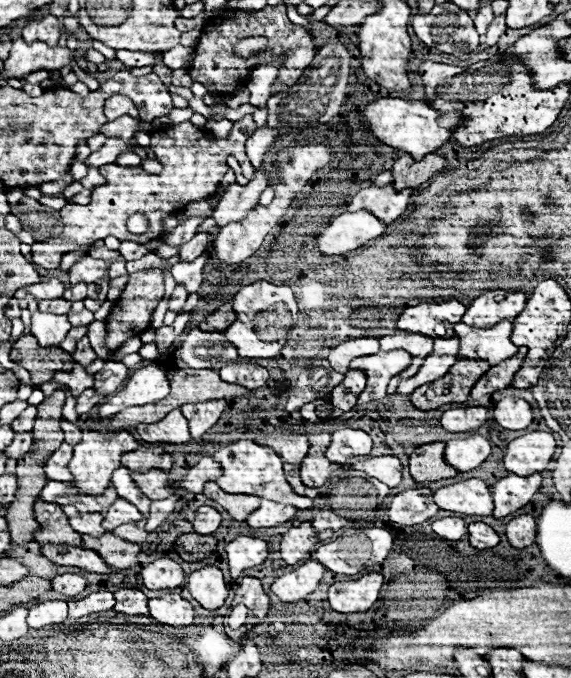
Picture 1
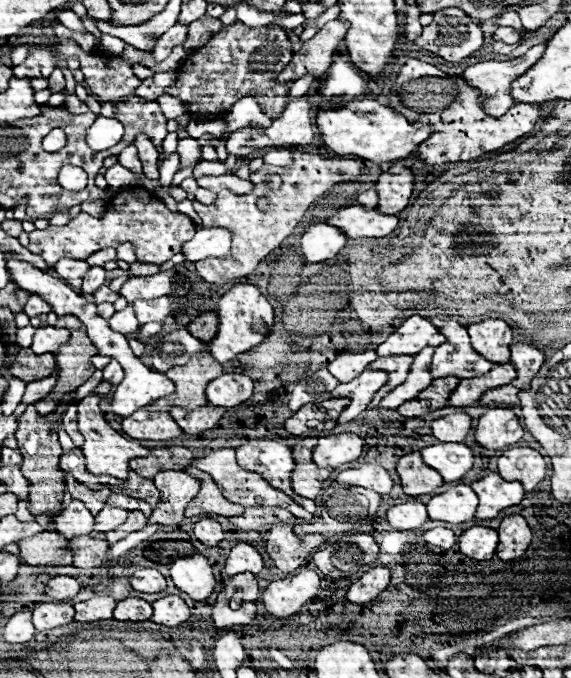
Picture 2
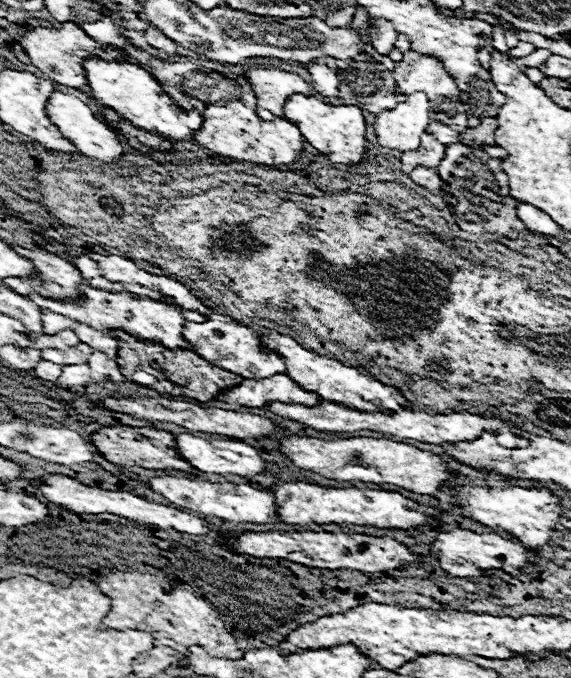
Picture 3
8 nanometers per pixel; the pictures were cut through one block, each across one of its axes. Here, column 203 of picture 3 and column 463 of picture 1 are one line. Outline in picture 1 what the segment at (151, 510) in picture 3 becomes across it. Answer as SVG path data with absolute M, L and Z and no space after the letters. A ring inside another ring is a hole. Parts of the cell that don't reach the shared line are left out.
M448 516L432 522L432 530L444 540L460 540L464 534L468 534L466 522L458 516Z

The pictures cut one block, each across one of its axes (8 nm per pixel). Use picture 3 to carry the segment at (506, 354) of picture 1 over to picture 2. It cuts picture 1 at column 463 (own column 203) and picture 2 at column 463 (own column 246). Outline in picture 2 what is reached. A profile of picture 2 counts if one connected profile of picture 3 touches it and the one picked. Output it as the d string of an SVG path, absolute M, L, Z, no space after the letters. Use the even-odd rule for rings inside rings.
M446 320L440 326L440 332L446 336L446 342L434 350L432 356L432 378L438 376L482 376L490 372L492 362L478 356L470 346L470 336L464 326L458 322Z

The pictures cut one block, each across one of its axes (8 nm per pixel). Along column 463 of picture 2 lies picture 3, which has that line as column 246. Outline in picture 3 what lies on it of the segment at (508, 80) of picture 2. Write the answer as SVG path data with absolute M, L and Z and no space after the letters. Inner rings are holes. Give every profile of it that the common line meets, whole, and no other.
M254 68L244 76L250 80L256 98L260 100L260 106L270 110L274 116L284 116L284 102L288 100L288 96L296 92L304 96L312 96L310 84L304 82L298 74L290 74L284 70Z

